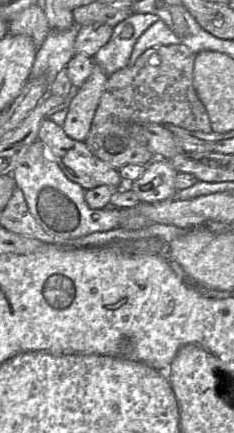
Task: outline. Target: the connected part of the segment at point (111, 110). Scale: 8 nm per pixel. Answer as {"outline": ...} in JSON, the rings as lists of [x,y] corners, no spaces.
{"outline":[[[182,43],[155,46],[144,51],[133,65],[128,65],[111,74],[107,79],[105,90],[85,140],[91,153],[117,170],[129,164],[148,165],[152,162],[156,156],[127,132],[127,125],[131,122],[172,124],[189,131],[212,132],[208,113],[193,85],[195,55]]]}

